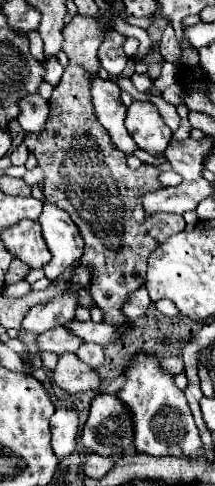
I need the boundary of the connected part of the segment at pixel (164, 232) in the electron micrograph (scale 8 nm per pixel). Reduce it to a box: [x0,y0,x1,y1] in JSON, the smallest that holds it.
[24,16,184,324]

